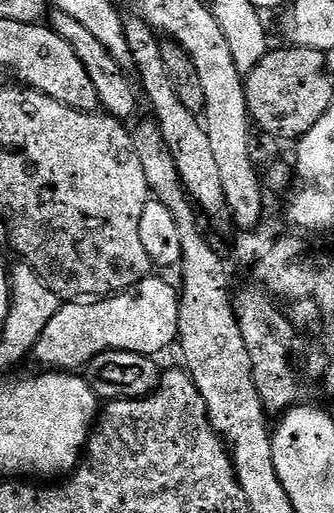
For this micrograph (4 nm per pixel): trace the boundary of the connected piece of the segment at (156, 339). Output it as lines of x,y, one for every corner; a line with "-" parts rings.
150,278
136,288
119,292
112,296
94,299
92,302
65,302
47,324
47,330
33,347
31,356
42,364
45,370
60,370
76,373
88,369
93,359
104,352
134,352
154,358
160,357
164,348
174,347
181,331
181,301
176,287
172,288
165,280

